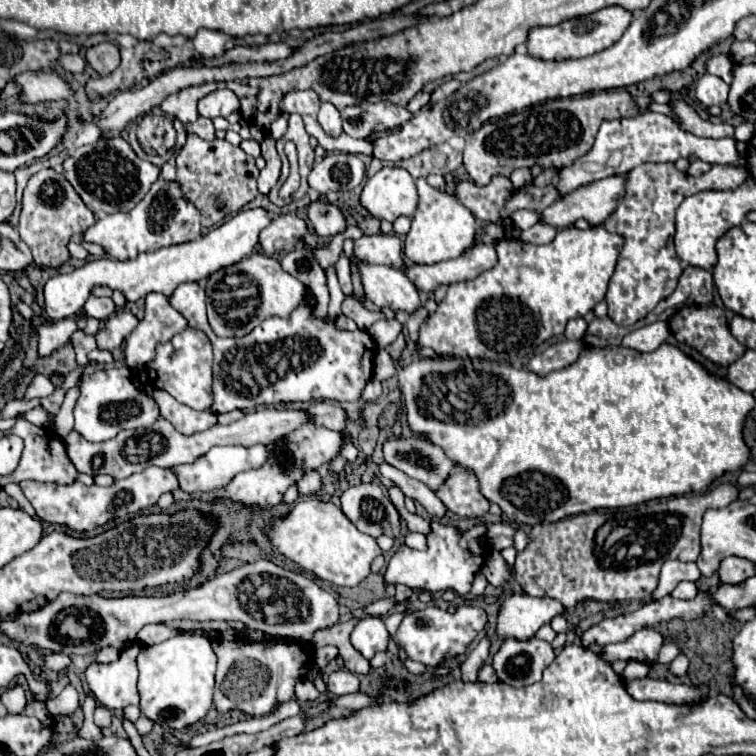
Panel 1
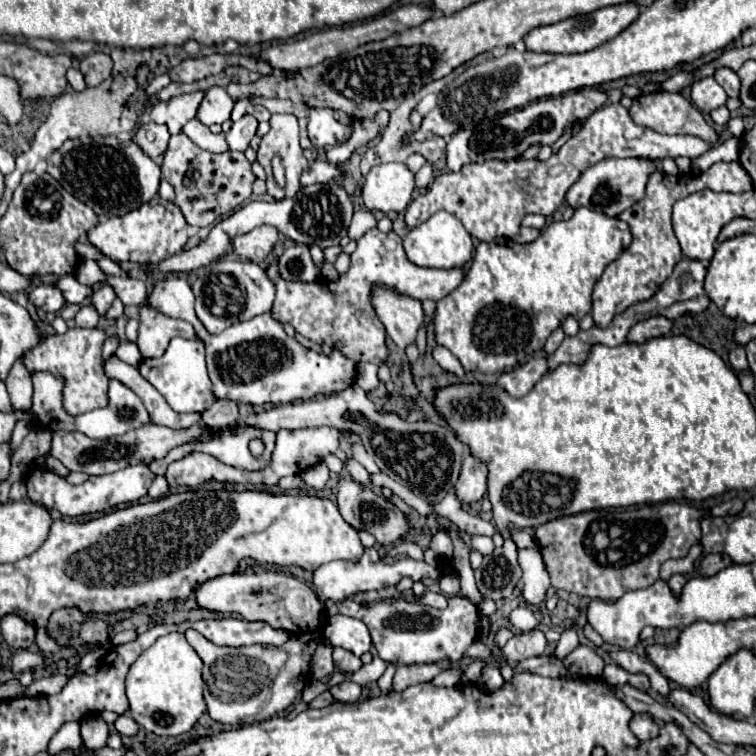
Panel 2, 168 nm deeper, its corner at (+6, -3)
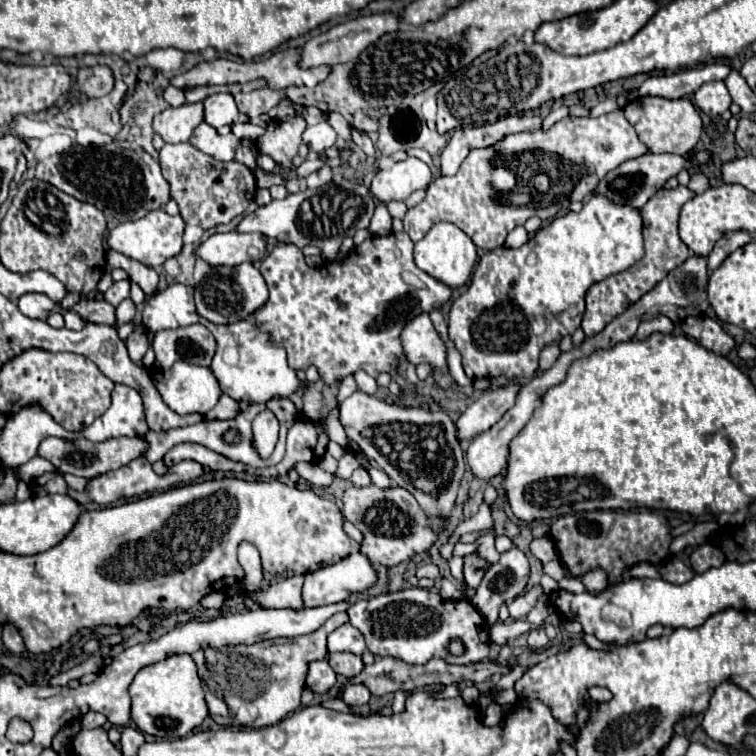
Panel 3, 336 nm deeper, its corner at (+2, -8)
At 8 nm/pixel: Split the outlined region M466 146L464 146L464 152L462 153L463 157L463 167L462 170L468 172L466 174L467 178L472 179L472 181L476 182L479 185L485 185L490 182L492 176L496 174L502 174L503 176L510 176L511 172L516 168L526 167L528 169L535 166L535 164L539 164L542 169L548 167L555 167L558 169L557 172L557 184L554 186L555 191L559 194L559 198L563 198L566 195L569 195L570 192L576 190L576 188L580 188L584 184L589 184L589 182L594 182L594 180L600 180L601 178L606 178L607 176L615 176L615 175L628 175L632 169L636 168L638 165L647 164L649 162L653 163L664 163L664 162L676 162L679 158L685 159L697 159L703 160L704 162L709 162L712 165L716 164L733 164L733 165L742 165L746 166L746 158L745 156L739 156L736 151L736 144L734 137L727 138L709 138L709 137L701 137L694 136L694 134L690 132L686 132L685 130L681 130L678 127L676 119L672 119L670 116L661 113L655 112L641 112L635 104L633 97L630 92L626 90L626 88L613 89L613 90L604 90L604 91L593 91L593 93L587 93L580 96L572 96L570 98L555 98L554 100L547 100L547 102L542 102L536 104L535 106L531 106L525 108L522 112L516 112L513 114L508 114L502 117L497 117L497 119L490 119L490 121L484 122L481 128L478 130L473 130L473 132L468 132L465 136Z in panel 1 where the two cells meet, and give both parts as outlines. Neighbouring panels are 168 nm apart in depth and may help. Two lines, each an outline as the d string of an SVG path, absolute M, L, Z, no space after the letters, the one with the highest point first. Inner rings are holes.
M626 88L547 100L522 112L490 119L478 130L468 132L464 152L461 152L462 170L468 172L467 178L479 185L488 184L496 174L510 176L515 168L530 169L535 164L542 169L555 167L559 170L590 150L603 120L635 116L639 111Z
M641 112L635 116L603 120L602 125L588 152L583 153L572 164L559 168L557 184L554 186L559 198L584 184L600 180L607 176L628 175L638 165L664 162L676 162L679 158L697 159L716 164L733 164L746 166L745 156L739 156L736 151L734 137L709 138L694 136L690 132L681 130L676 119L655 112Z

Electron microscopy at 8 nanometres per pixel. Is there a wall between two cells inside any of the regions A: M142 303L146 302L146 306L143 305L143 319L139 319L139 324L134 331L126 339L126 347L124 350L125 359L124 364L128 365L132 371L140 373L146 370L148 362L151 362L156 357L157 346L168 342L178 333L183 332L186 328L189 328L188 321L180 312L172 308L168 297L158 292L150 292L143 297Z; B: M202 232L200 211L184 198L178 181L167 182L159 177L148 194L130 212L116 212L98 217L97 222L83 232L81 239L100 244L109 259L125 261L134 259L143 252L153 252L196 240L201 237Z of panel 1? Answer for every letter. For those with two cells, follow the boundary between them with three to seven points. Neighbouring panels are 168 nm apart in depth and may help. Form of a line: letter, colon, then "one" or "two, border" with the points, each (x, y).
A: one
B: one

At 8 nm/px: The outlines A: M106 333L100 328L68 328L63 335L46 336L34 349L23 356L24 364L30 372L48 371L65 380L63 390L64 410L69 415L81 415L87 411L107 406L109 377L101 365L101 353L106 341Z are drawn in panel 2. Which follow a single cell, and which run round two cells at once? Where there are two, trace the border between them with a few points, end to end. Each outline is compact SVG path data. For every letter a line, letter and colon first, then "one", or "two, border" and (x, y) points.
A: one

